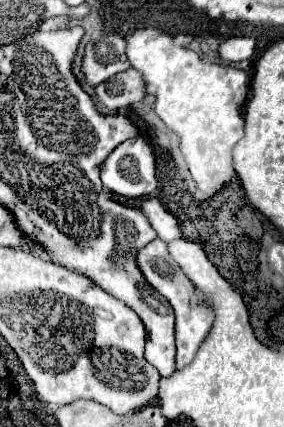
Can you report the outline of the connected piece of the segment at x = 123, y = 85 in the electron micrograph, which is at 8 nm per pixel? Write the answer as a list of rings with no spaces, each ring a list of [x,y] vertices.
[[[128,69],[100,83],[94,89],[94,93],[102,107],[106,107],[108,111],[118,111],[118,109],[128,109],[134,103],[142,101],[146,89],[140,73],[136,73],[134,69]]]

